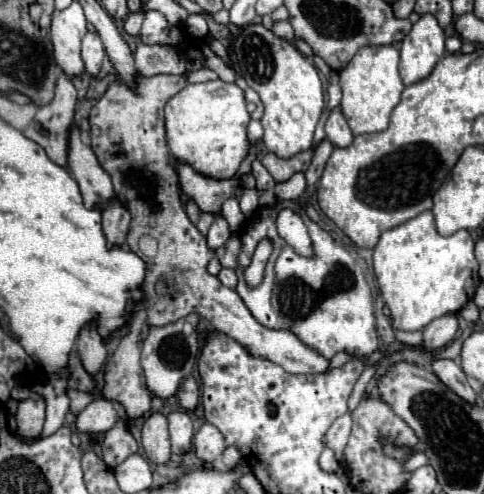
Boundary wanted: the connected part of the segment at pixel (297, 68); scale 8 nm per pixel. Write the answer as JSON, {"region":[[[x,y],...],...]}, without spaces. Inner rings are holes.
{"region":[[[247,24],[239,32],[239,36],[235,40],[235,54],[237,54],[237,66],[241,70],[241,76],[259,94],[259,98],[265,106],[265,114],[261,118],[261,124],[265,128],[263,142],[265,142],[267,150],[279,158],[291,158],[291,156],[311,148],[315,126],[317,126],[321,112],[325,108],[323,84],[321,84],[321,78],[313,65],[312,57],[303,56],[289,40],[275,36],[263,24]]]}

